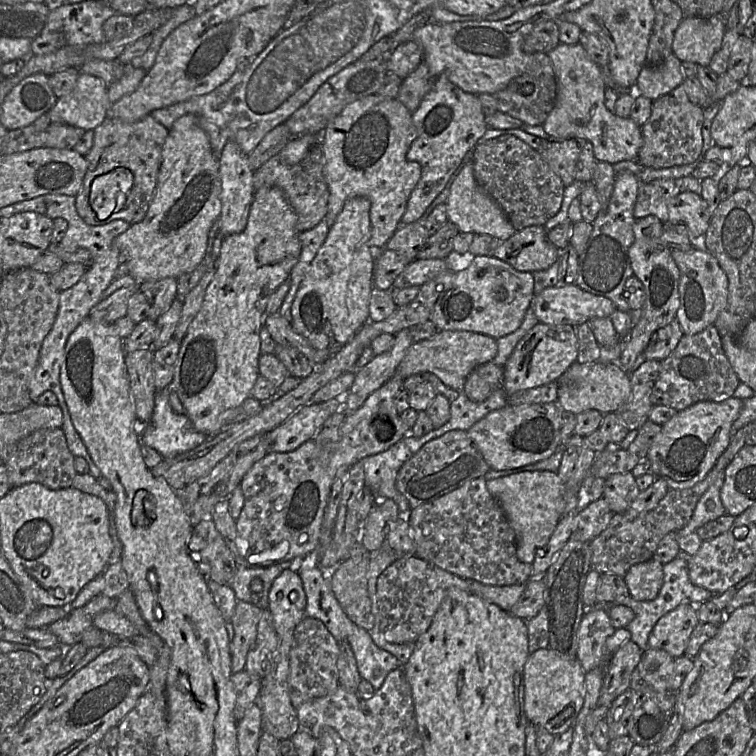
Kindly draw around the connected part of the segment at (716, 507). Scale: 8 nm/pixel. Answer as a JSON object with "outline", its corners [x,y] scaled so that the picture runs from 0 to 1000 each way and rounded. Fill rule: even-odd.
{"outline":[[[954,622],[946,635],[922,664],[911,692],[896,705],[918,705],[931,693],[960,680],[960,675],[952,659],[952,648],[955,646],[956,638],[958,623]]]}

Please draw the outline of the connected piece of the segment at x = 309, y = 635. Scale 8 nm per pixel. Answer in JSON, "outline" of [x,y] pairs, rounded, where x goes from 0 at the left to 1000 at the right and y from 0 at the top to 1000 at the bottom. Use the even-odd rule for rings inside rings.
{"outline":[[[403,815],[392,828],[382,865],[381,911],[385,930],[394,938],[401,930],[429,922],[446,911],[448,851],[421,819]]]}

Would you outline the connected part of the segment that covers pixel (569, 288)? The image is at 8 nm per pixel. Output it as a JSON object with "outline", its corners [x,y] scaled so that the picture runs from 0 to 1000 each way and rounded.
{"outline":[[[761,374],[721,381],[705,392],[705,407],[713,426],[763,433],[787,419],[807,419],[815,410],[803,393],[776,386]]]}

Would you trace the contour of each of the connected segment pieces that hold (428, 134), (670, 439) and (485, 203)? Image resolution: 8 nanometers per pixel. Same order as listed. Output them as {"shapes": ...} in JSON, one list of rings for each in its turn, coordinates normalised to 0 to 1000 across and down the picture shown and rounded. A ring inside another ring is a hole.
{"shapes":[[[[589,101],[575,104],[573,116],[545,149],[553,181],[544,190],[537,209],[557,218],[557,234],[540,265],[530,296],[553,292],[587,251],[593,238],[611,214],[616,202],[626,198],[632,185],[647,169],[636,136],[630,126],[616,123]]],[[[968,524],[954,532],[926,530],[897,544],[876,562],[874,570],[868,575],[857,595],[856,606],[861,612],[861,626],[868,632],[878,635],[885,647],[910,647],[929,636],[964,590],[968,579],[967,566],[981,537],[983,529]]],[[[619,214],[599,239],[590,266],[593,292],[601,295],[608,307],[627,311],[649,311],[667,319],[683,304],[659,269],[630,241],[626,214]]]]}

